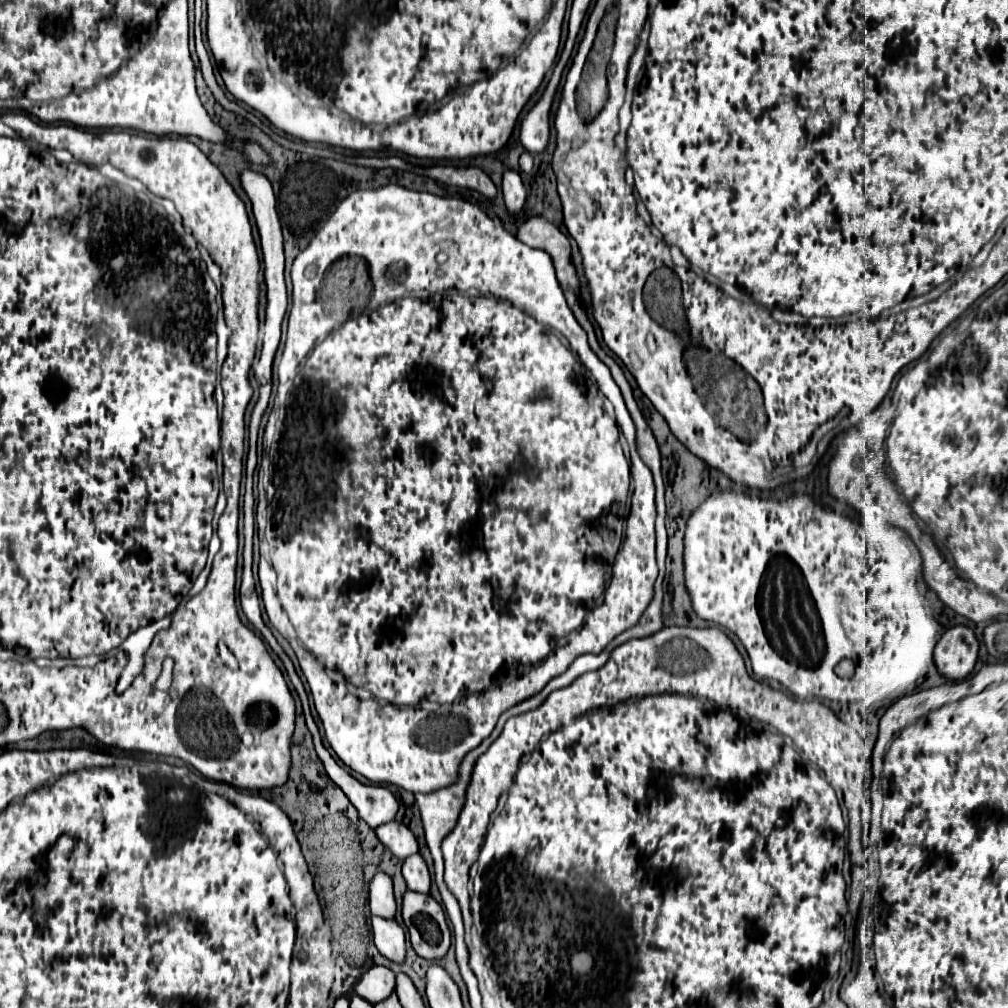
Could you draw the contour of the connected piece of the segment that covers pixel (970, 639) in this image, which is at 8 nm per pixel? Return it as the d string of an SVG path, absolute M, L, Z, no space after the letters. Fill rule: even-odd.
M955 625L941 635L935 645L935 667L939 675L951 681L965 679L977 661L977 639L965 625Z

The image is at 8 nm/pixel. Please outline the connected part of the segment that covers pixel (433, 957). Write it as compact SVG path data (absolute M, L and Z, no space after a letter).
M407 891L403 897L403 921L419 957L427 961L441 961L447 955L451 931L441 905L431 895Z

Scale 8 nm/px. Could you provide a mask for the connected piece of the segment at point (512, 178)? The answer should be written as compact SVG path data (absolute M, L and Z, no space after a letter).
M505 171L503 175L503 197L505 197L505 205L509 209L509 213L519 213L525 205L525 197L527 197L527 191L521 183L521 177L519 173L515 171Z

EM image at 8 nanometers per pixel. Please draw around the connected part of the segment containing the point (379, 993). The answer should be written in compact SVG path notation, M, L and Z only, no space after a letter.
M371 967L355 985L355 993L371 1005L387 999L395 991L395 973L387 967Z

